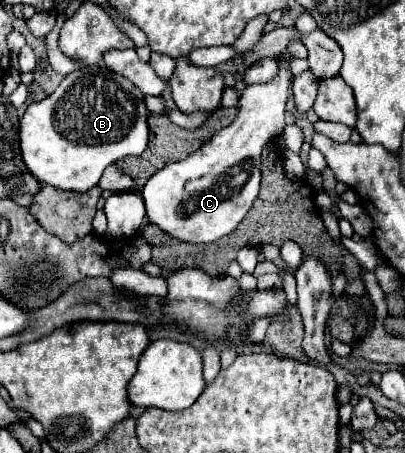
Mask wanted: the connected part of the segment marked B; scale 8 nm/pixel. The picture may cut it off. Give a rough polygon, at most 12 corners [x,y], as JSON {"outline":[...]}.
{"outline":[[79,68],[27,106],[21,154],[83,192],[149,142],[145,96]]}

